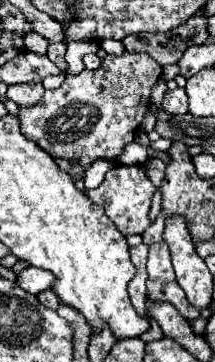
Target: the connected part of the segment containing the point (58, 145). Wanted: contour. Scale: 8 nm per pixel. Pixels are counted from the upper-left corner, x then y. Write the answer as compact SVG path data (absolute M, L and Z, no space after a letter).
M124 50L122 56L106 56L98 70L82 70L78 74L68 74L60 88L46 90L42 100L34 104L34 108L22 108L18 112L22 134L36 142L42 150L48 154L54 154L64 160L78 160L82 168L86 170L94 160L106 158L114 160L122 154L124 146L134 140L134 134L138 132L138 126L142 122L144 112L150 104L150 88L156 84L156 80L162 74L162 66L156 64L148 52L128 52Z

